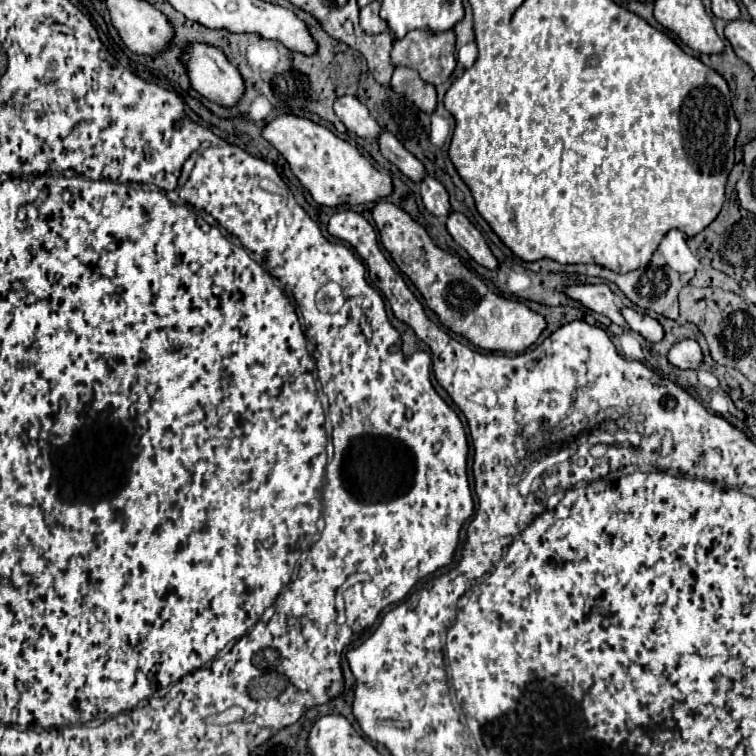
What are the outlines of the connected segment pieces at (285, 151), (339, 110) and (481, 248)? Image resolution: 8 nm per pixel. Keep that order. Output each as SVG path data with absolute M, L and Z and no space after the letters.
M284 114L264 126L262 136L288 160L292 172L302 182L302 186L312 194L316 204L322 206L354 206L378 202L392 194L392 178L376 170L356 146L340 140L328 128L314 124L312 120Z
M340 96L334 102L334 112L344 122L344 126L360 138L372 138L376 142L382 134L378 122L370 116L368 108L356 96Z
M452 212L448 216L448 222L446 222L446 228L448 232L452 234L452 238L484 268L490 268L490 270L496 270L498 268L498 260L496 256L492 254L492 250L488 248L484 236L470 224L470 220L460 214L460 212Z

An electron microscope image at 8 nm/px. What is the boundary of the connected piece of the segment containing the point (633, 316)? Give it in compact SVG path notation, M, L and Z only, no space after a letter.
M622 308L622 314L626 318L628 328L642 334L648 342L660 342L664 338L664 328L656 318L642 314L642 312L636 312L632 308Z

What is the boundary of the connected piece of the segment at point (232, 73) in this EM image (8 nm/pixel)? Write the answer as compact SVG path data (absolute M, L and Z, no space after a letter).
M192 44L184 56L184 64L188 68L192 88L210 102L230 108L236 106L236 102L240 102L244 96L244 78L240 78L240 70L236 70L236 66L232 66L218 48L208 44Z

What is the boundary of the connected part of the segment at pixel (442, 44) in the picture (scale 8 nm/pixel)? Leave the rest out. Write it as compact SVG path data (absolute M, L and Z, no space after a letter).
M410 30L404 38L394 42L392 48L392 62L394 66L404 64L410 68L416 68L420 78L424 82L430 82L434 86L446 82L456 66L456 58L454 58L454 48L456 48L456 36L454 30L446 30L446 32L432 32L432 30Z

